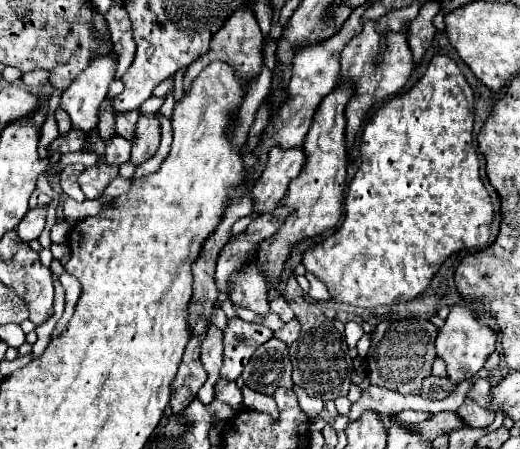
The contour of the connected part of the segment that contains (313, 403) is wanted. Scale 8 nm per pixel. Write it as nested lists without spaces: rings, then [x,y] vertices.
[[[294,385],[294,393],[296,393],[298,401],[300,401],[298,405],[306,411],[308,419],[314,419],[316,415],[320,415],[320,411],[324,409],[324,401],[320,401],[320,399],[314,399],[314,397],[306,395],[306,391],[304,391],[302,387],[298,387],[298,385]]]

